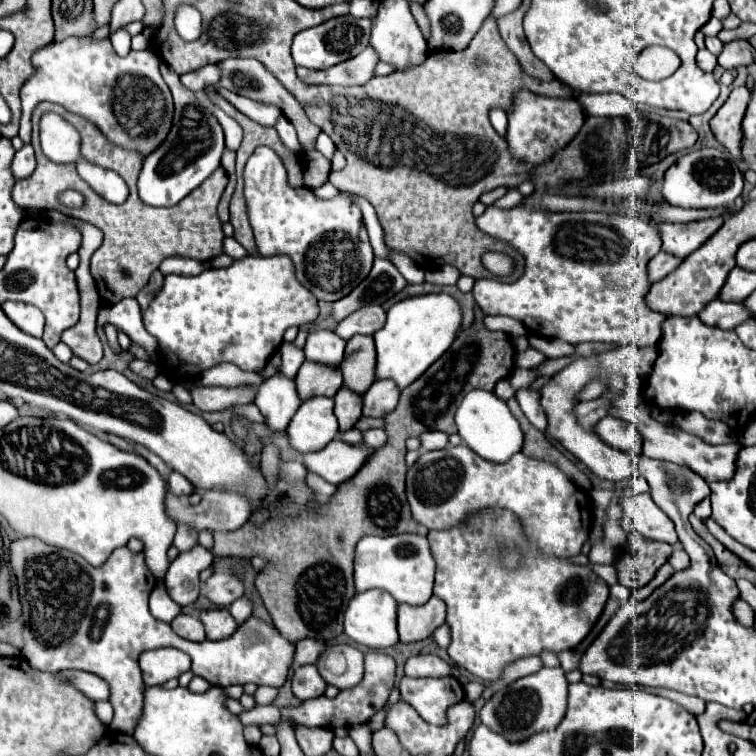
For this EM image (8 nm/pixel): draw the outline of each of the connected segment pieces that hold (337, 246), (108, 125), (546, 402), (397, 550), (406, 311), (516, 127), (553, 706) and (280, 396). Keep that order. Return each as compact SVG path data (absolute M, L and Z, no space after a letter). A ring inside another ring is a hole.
M258 147L246 163L244 169L244 197L248 205L248 219L254 231L256 245L262 257L288 255L296 267L298 281L312 291L322 301L336 301L348 295L354 287L358 287L370 273L374 251L366 237L360 237L362 229L362 211L360 207L346 197L346 193L336 195L334 199L320 199L310 189L292 189L288 185L288 175L284 171L284 163L278 159L276 151L270 147Z
M68 37L60 43L36 49L32 63L36 73L20 89L20 139L25 144L31 142L32 111L40 101L54 101L72 113L84 115L88 121L94 121L112 143L142 155L152 153L166 139L172 125L174 103L160 75L160 61L152 51L130 51L126 57L120 57L110 39Z
M618 347L618 349L608 351L604 355L598 355L598 357L588 357L588 359L580 357L574 363L570 363L568 367L564 367L560 373L550 377L548 383L540 391L540 403L542 403L542 409L544 409L546 417L548 417L548 429L546 431L554 439L558 439L570 453L574 453L592 473L596 473L602 479L610 479L610 481L628 481L628 479L634 477L638 467L636 467L634 459L626 451L608 447L596 435L596 431L592 427L582 427L574 417L574 405L578 401L576 393L582 391L582 387L586 383L590 383L592 377L600 375L604 381L610 377L610 381L614 381L614 385L622 387L626 383L626 375L622 373L622 365L630 357L630 351L632 351L632 347Z
M392 535L392 537L364 537L356 547L354 583L356 591L384 589L398 603L424 605L432 597L436 561L432 559L430 543L422 535Z
M426 293L402 299L388 309L386 325L374 333L378 365L376 379L394 379L400 389L420 377L454 343L462 325L460 303L448 293Z
M520 89L512 99L512 107L508 111L508 131L506 139L510 151L516 159L524 159L528 163L544 163L558 149L570 143L570 139L582 129L586 121L586 113L578 97L544 97L532 91Z
M542 667L538 673L526 675L506 689L496 691L480 711L480 719L486 727L500 733L510 741L524 741L534 733L552 729L558 725L568 707L568 681L562 667Z
M274 375L266 379L258 387L256 405L260 407L262 415L266 417L266 423L274 431L282 431L288 427L292 415L302 405L302 399L296 391L294 377L286 375Z

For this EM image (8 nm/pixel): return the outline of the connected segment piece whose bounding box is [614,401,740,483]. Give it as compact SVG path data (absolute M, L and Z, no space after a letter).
M618 401L614 405L618 409L618 417L624 417L626 421L632 421L636 423L636 427L640 429L642 437L644 437L644 451L642 455L644 457L650 457L650 459L660 459L660 461L670 461L674 465L684 465L688 469L692 469L694 473L698 473L706 483L710 481L724 481L724 479L730 479L734 475L734 461L736 461L736 453L740 449L740 443L728 443L728 445L708 445L704 443L700 437L692 435L692 433L686 433L686 431L678 431L676 427L666 427L658 421L654 421L646 409L646 405L638 405L636 409L630 409L630 411L624 411L624 403Z

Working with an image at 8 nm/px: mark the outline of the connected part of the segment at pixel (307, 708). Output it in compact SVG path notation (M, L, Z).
M368 651L366 653L366 671L364 679L350 689L340 691L334 699L328 697L316 697L316 699L306 699L296 707L288 707L288 723L298 723L304 727L324 727L324 729L336 729L336 727L354 727L358 723L366 723L376 715L384 703L390 697L390 691L394 689L394 677L396 677L396 661L390 655L378 653L378 651Z

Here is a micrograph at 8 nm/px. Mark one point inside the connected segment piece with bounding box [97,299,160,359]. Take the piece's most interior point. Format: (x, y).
(126, 315)

